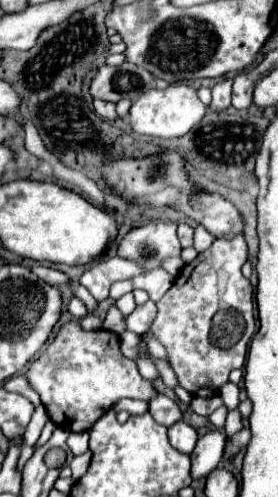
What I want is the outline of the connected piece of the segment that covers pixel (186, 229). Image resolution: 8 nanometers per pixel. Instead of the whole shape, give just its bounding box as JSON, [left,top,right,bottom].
[177,223,193,247]

